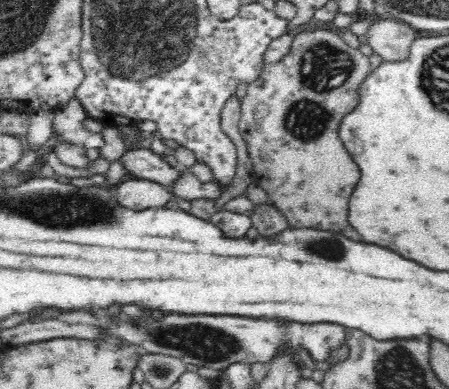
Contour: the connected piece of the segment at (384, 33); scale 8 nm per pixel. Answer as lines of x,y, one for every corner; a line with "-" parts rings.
379,17
368,25
366,38
372,50
386,60
404,60
408,56
410,43
415,39
412,27
398,19

